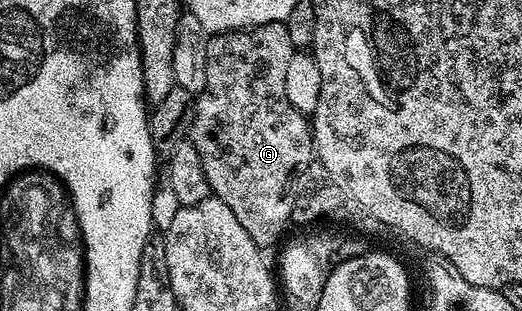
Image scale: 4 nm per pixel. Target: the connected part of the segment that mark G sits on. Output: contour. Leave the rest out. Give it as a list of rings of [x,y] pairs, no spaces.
[[[282,22],[209,35],[206,86],[195,97],[195,108],[186,133],[194,150],[198,150],[209,193],[230,206],[242,230],[246,230],[246,234],[250,234],[262,250],[268,250],[271,244],[281,243],[294,206],[292,181],[314,160],[309,117],[294,110],[294,106],[290,106],[290,98],[286,98],[286,66],[293,51],[290,34],[286,34],[286,26]]]

